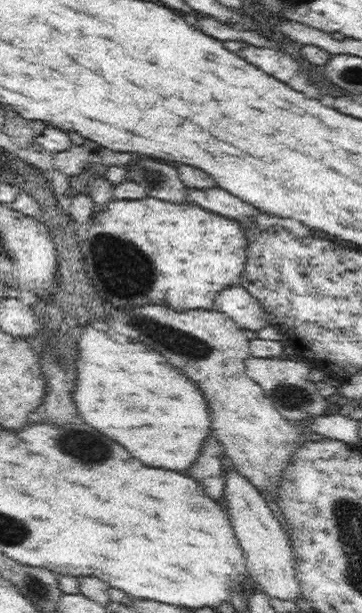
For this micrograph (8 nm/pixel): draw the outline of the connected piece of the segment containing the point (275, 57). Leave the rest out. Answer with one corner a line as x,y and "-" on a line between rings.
249,45
239,53
243,53
243,57
249,63
257,65
259,69
273,75
275,79
281,79
283,83
287,83
289,79
299,73
297,61
291,55
277,49
275,46
266,48

